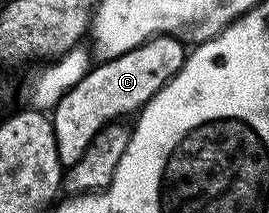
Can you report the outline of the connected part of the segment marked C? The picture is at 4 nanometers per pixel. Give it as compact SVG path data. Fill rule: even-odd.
M162 35L151 37L139 47L118 57L113 57L110 61L94 64L85 77L79 79L79 83L75 83L75 87L67 90L59 99L59 103L54 105L51 110L55 127L55 147L59 147L59 159L62 166L68 167L79 163L79 155L83 155L83 151L87 151L91 139L95 139L95 135L99 135L99 131L103 131L103 127L107 127L113 121L128 118L128 113L136 114L144 109L145 104L183 67L186 56L187 49L182 42L178 41L176 37Z

